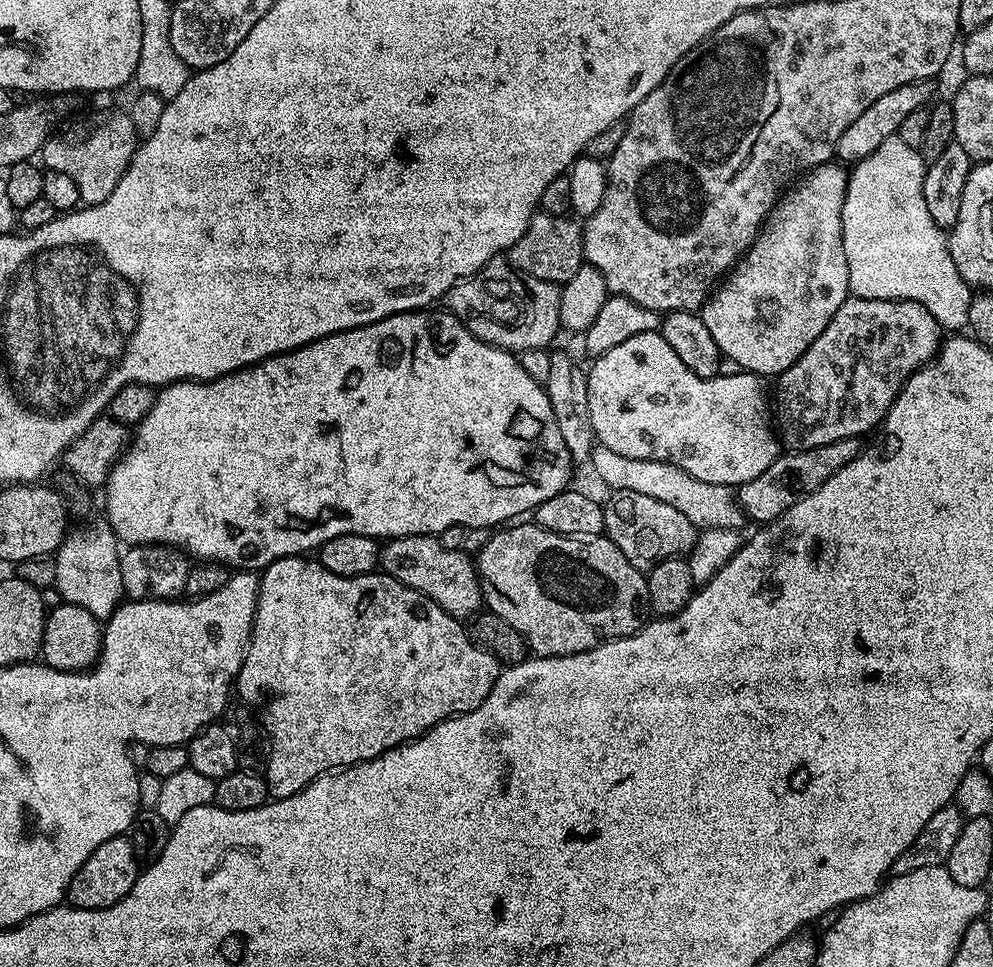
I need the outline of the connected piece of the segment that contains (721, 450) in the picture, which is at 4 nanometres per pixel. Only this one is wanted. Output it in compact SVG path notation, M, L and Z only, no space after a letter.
M659 331L634 334L634 338L626 338L626 342L622 342L622 346L614 346L614 350L606 350L606 354L595 357L591 363L592 369L589 367L586 372L588 393L590 394L590 420L596 431L597 441L605 448L614 450L626 458L665 460L667 464L673 464L686 470L686 474L694 474L694 478L702 478L702 482L714 482L729 486L739 486L758 478L758 474L762 474L762 470L766 470L766 466L770 466L782 455L782 440L774 427L774 412L770 407L770 388L769 385L768 388L764 385L767 383L763 376L749 375L747 377L748 384L720 384L721 382L716 380L698 378L698 374L694 374L694 370L690 370L686 366L686 362L682 362L682 358L674 352L670 342L666 342L666 338L661 336Z

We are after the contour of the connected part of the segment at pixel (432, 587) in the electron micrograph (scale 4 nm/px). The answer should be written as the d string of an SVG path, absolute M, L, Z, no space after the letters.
M397 536L389 539L382 548L382 568L398 582L430 597L451 616L472 618L481 611L480 575L476 572L475 563L463 551L446 550L436 536Z

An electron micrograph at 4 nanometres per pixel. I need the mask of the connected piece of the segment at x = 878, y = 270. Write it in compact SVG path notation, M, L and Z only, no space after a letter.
M893 138L882 142L882 146L878 146L878 150L874 150L874 154L870 154L865 160L859 161L853 167L856 169L851 169L848 178L848 189L844 195L844 205L842 206L842 242L846 246L846 266L850 274L848 290L851 295L861 296L862 298L874 298L875 300L913 300L914 302L918 302L922 306L926 306L926 310L930 310L930 314L934 314L934 318L940 324L941 329L956 334L968 328L970 302L972 301L974 292L966 283L962 274L959 273L958 266L955 265L952 251L948 249L949 237L946 235L945 229L939 228L934 222L934 218L930 218L930 210L926 210L926 198L924 197L926 161L917 149L915 152L906 141L900 139Z

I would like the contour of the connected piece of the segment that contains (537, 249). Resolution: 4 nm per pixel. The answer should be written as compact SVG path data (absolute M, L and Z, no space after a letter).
M540 210L530 218L522 238L510 249L511 263L521 272L534 278L542 278L557 286L567 284L585 263L584 245L582 243L582 224L579 219L571 220L571 215L555 216Z

